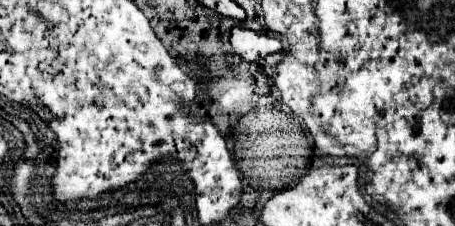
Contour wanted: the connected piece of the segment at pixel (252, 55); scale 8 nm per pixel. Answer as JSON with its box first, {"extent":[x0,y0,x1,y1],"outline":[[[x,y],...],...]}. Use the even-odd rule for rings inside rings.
{"extent":[231,25,281,61],"outline":[[[239,25],[231,29],[231,45],[247,61],[257,61],[265,55],[281,51],[281,41],[277,37],[269,37]]]}

